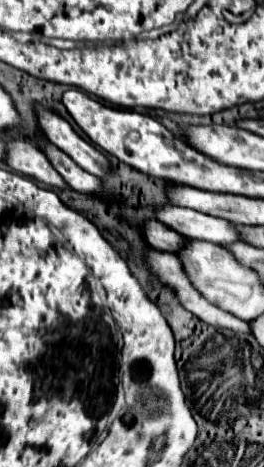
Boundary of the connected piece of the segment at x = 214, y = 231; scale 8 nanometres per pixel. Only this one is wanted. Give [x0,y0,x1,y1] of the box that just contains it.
[155,205,239,245]

